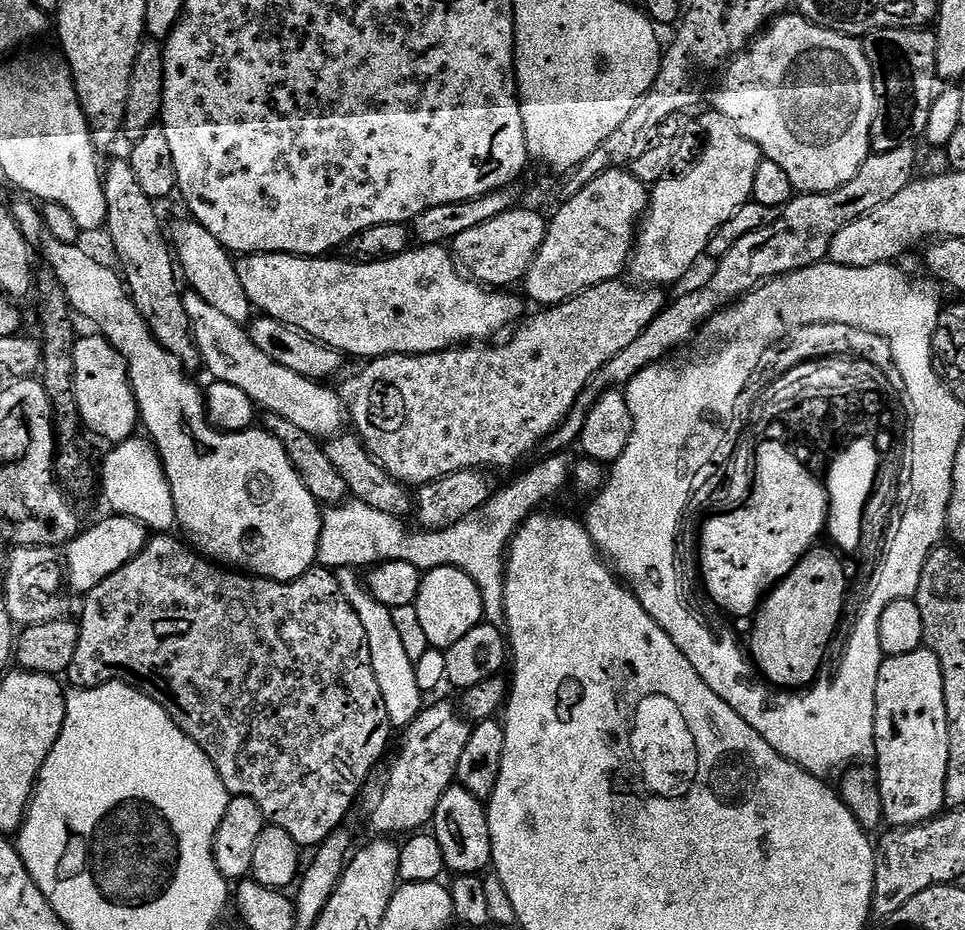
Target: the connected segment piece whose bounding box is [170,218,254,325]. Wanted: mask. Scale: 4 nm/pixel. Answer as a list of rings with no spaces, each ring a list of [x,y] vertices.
[[[191,218],[177,222],[176,229],[173,232],[171,229],[170,240],[178,257],[179,271],[186,284],[188,279],[187,287],[198,293],[206,302],[210,302],[214,310],[226,314],[226,318],[247,325],[253,319],[254,309],[248,300],[246,290],[242,290],[242,278],[238,278],[236,269],[237,261],[228,249],[220,245],[218,238],[214,238],[210,230],[206,230],[198,221]]]

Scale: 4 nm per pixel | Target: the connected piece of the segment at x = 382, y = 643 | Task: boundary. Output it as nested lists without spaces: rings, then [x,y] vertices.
[[[338,568],[335,569],[335,574],[342,586],[342,594],[346,594],[350,606],[354,606],[354,614],[362,618],[362,626],[366,629],[366,638],[370,642],[370,662],[374,666],[374,678],[378,678],[378,690],[382,690],[382,702],[386,702],[386,714],[393,729],[407,730],[424,711],[426,693],[418,690],[418,678],[414,678],[416,660],[404,645],[404,636],[392,617],[395,616],[393,609],[382,606],[382,602],[369,594],[357,569]]]

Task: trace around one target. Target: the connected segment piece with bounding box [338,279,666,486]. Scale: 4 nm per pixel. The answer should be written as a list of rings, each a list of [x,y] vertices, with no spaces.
[[[623,279],[602,282],[598,286],[588,288],[585,292],[579,292],[573,300],[565,300],[563,304],[545,307],[537,316],[529,315],[528,324],[521,323],[519,327],[511,333],[505,344],[500,344],[497,348],[488,348],[492,346],[461,346],[459,348],[448,348],[444,352],[435,352],[434,354],[422,354],[421,356],[378,356],[367,361],[368,364],[361,372],[356,372],[341,388],[338,388],[338,395],[346,409],[347,419],[353,424],[355,435],[359,436],[368,453],[372,455],[376,463],[382,465],[386,471],[395,480],[399,480],[405,486],[423,486],[426,484],[435,484],[454,474],[462,472],[467,468],[477,470],[489,470],[488,468],[512,468],[519,462],[523,456],[528,456],[536,447],[543,445],[548,437],[564,423],[572,407],[580,400],[580,395],[585,388],[589,387],[592,379],[600,373],[602,366],[610,362],[610,358],[622,354],[634,338],[642,330],[658,318],[658,314],[666,307],[666,299],[659,287],[656,286],[633,286],[631,283],[624,284]]]

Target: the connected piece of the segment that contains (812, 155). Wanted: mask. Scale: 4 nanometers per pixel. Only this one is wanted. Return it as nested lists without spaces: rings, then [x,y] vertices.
[[[781,14],[777,16],[775,20],[771,21],[770,26],[765,27],[751,41],[747,50],[739,53],[723,69],[723,72],[725,71],[724,81],[717,86],[716,93],[713,94],[713,105],[711,107],[726,118],[730,118],[730,122],[734,122],[738,134],[750,138],[750,142],[754,142],[754,146],[760,148],[760,154],[763,159],[775,162],[789,176],[792,187],[797,193],[822,194],[825,196],[828,192],[833,192],[842,186],[846,186],[846,182],[850,182],[854,178],[854,174],[858,174],[858,170],[862,170],[862,166],[868,161],[872,152],[870,130],[874,126],[874,114],[876,113],[876,91],[874,90],[872,67],[864,53],[863,43],[857,37],[843,36],[840,32],[823,28],[817,24],[811,24],[806,17],[799,14],[788,15]]]

